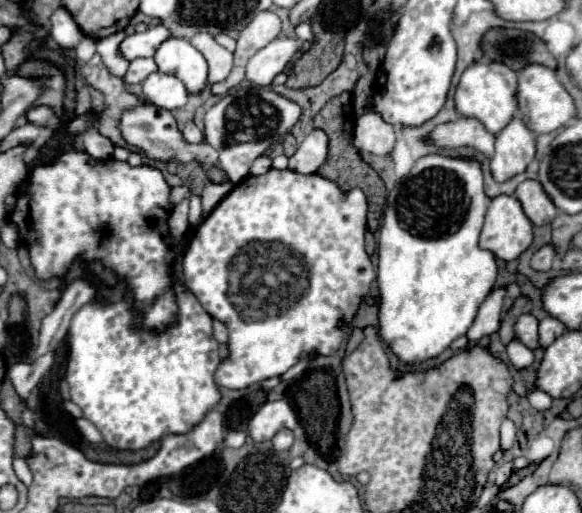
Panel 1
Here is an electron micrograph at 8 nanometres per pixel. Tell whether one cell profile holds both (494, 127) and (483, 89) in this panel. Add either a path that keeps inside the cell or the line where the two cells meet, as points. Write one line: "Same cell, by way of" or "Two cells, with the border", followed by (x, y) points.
Same cell, by way of (486, 119)

